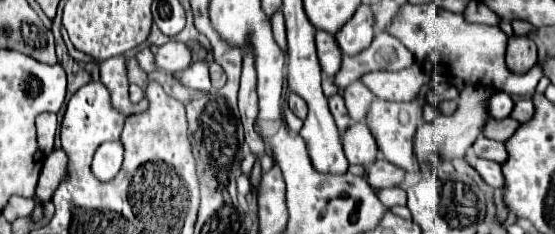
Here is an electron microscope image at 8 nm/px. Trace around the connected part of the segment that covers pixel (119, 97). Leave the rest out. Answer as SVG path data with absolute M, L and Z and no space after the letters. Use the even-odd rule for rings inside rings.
M124 55L112 57L100 65L100 81L108 87L108 91L112 95L112 103L118 111L131 115L148 109L147 100L133 104L128 99L128 67L126 67Z

